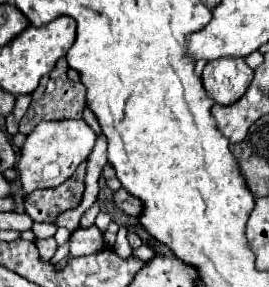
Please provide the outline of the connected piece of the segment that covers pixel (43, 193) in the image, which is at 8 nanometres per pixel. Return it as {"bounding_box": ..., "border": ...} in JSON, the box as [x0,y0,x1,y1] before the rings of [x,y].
{"bounding_box":[25,162,87,222],"border":[[[83,162],[73,178],[69,182],[63,182],[57,188],[47,188],[47,190],[35,190],[27,202],[25,202],[25,212],[31,216],[33,222],[55,222],[57,216],[65,210],[77,208],[83,196],[83,178],[85,178],[85,168],[87,164]]]}

